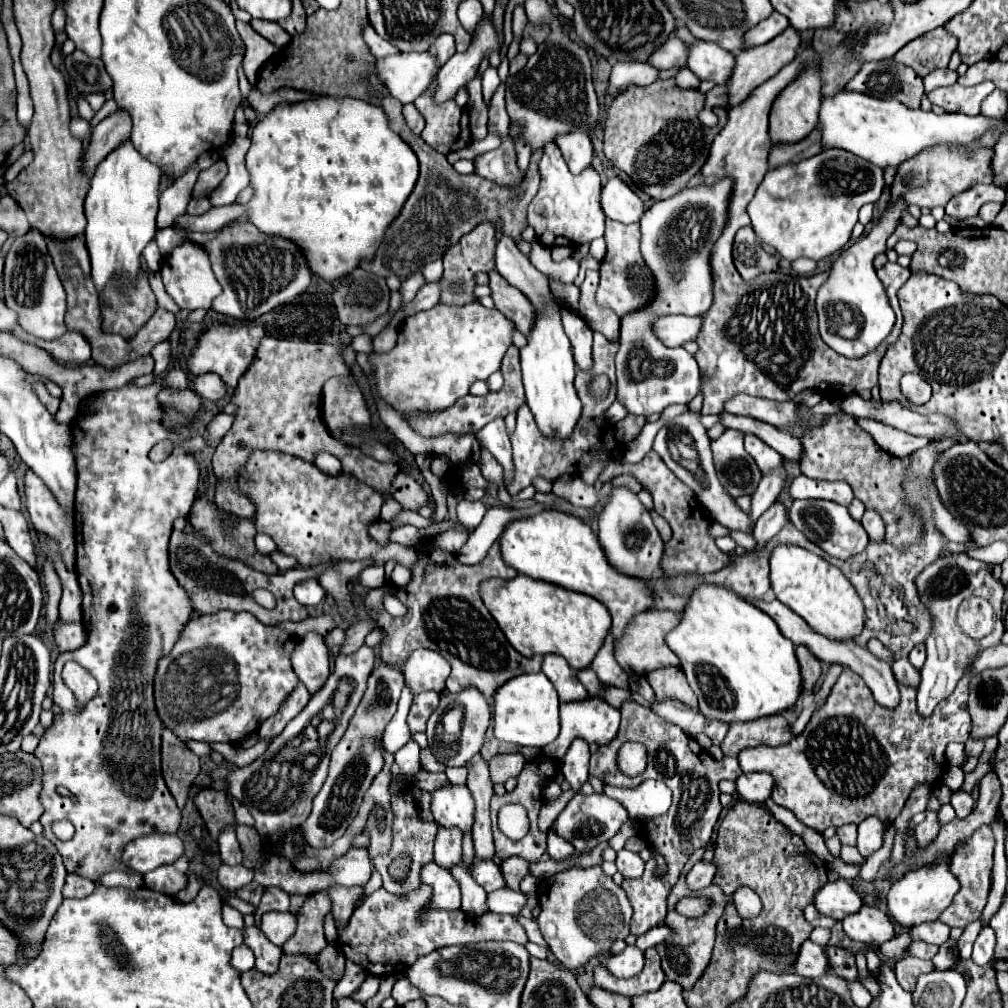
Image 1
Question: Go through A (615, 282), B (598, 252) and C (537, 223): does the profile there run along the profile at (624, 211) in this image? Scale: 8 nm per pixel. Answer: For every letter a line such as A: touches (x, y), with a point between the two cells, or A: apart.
A: touches (620, 221)
B: apart
C: touches (601, 204)

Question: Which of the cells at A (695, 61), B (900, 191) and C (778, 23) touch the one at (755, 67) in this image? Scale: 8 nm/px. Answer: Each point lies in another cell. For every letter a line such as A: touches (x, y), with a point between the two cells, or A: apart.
A: touches (733, 69)
B: apart
C: touches (770, 39)

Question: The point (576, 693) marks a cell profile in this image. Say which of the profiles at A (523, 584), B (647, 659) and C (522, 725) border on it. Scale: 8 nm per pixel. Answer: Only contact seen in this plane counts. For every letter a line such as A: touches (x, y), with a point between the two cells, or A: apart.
A: touches (564, 658)
B: apart
C: touches (552, 684)

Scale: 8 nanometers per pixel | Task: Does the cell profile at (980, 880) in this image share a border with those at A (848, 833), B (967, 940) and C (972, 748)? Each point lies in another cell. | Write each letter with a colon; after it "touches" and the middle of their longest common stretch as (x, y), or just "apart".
A: apart
B: touches (971, 922)
C: apart

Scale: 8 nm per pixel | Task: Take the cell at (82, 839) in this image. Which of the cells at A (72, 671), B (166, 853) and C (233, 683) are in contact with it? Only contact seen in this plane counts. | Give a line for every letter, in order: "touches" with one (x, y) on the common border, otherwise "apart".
A: touches (71, 690)
B: touches (140, 837)
C: touches (155, 675)

